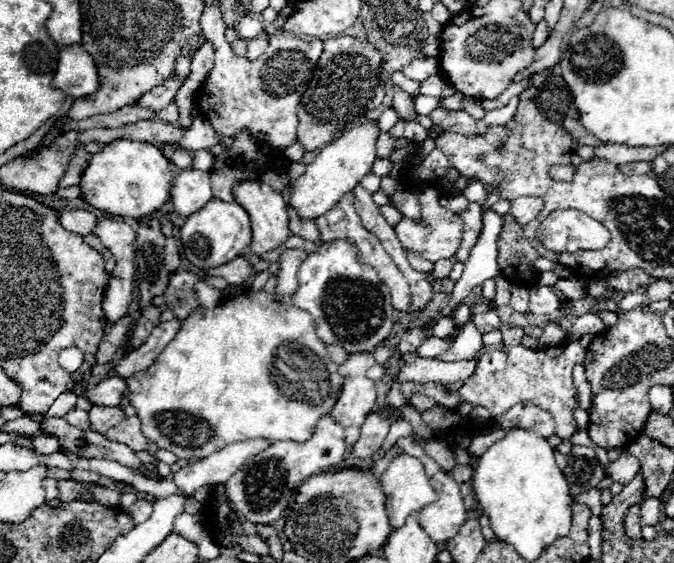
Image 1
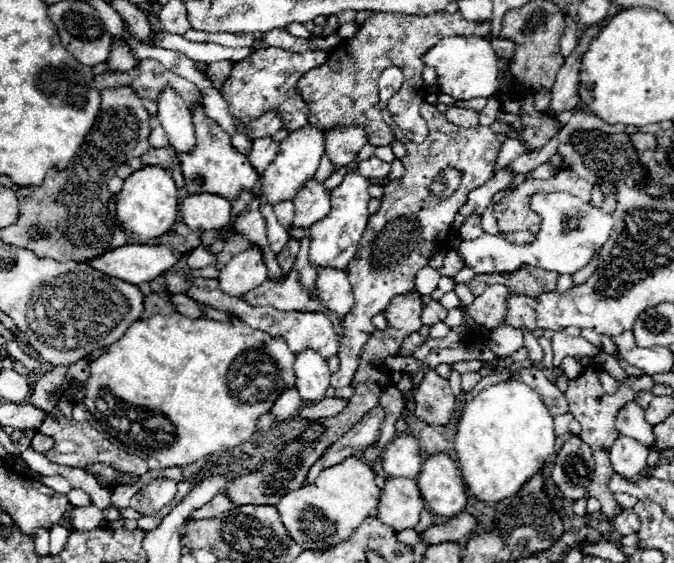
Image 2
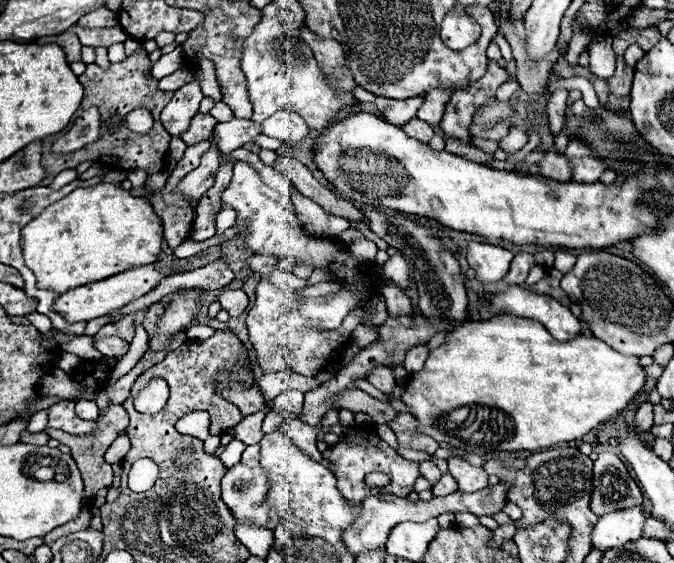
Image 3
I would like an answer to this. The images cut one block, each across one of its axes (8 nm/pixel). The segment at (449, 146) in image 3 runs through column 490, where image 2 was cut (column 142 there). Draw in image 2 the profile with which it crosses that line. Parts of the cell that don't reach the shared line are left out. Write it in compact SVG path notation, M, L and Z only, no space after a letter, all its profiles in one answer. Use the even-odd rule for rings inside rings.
M170 145L164 148L150 148L148 152L144 152L142 162L145 165L158 165L162 166L164 170L168 170L172 174L172 178L178 188L184 188L184 177L181 171L180 162L174 149Z

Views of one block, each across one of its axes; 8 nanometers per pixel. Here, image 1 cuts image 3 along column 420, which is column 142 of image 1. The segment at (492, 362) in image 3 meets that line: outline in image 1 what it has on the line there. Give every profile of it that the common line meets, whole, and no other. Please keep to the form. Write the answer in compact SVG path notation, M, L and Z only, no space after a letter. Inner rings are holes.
M244 292L216 308L198 308L182 322L176 338L146 368L126 378L130 404L136 408L142 434L178 458L204 458L232 442L266 438L270 442L306 442L316 422L330 414L342 388L338 366L316 336L316 326L300 308L286 306L278 294Z

